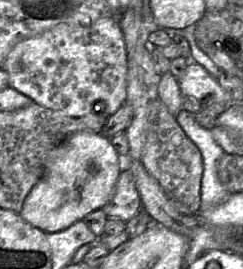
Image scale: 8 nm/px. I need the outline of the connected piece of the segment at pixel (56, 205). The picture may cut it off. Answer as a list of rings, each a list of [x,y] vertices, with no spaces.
[[[102,133],[71,134],[45,156],[43,176],[26,197],[19,215],[45,233],[68,228],[111,199],[126,161]]]

